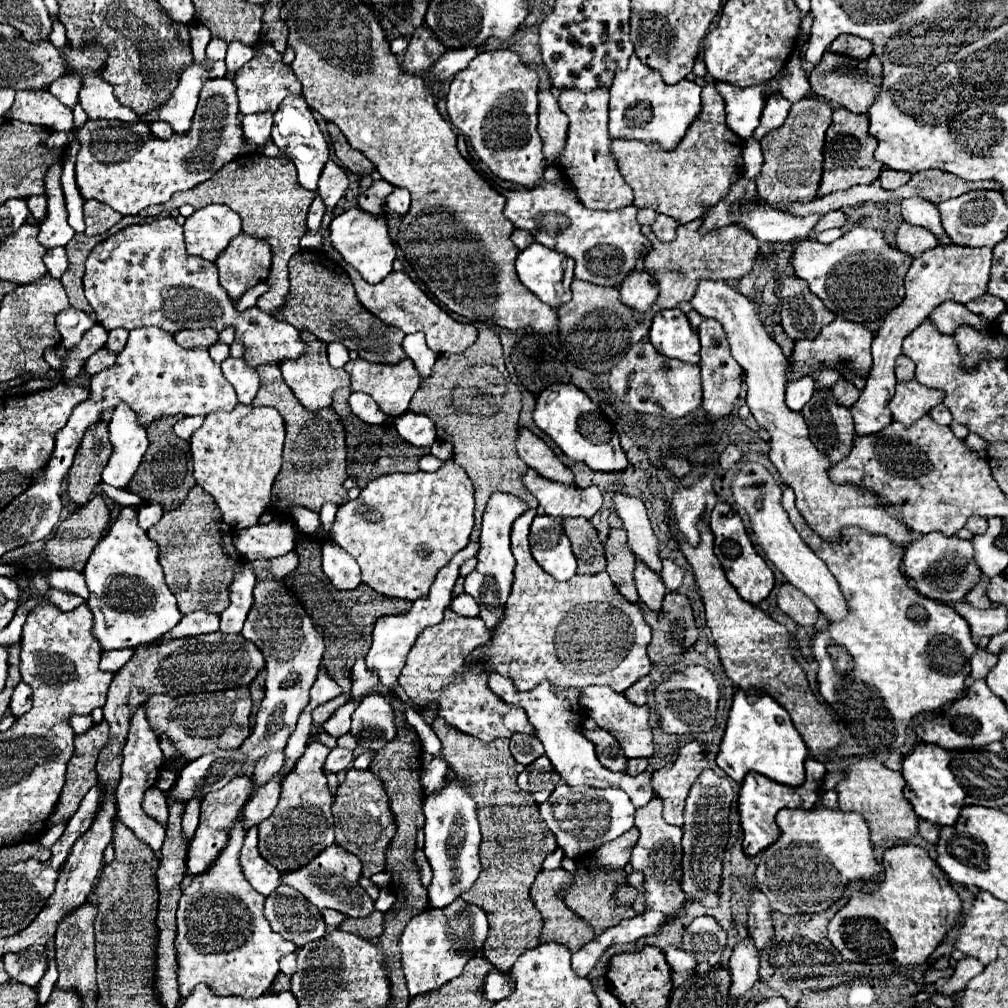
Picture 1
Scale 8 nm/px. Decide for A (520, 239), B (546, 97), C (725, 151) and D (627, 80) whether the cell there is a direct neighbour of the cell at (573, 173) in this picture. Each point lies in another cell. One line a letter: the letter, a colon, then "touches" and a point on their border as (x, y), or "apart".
A: apart
B: touches (566, 130)
C: touches (621, 173)
D: touches (608, 115)

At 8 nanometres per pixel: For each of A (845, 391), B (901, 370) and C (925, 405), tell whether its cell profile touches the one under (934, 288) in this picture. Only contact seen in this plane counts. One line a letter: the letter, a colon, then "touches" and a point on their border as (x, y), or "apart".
A: touches (856, 400)
B: touches (894, 367)
C: touches (890, 400)

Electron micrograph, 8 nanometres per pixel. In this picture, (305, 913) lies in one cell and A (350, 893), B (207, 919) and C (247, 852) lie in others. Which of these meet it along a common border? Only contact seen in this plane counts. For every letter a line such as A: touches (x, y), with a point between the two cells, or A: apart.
A: touches (302, 895)
B: touches (273, 929)
C: touches (273, 891)

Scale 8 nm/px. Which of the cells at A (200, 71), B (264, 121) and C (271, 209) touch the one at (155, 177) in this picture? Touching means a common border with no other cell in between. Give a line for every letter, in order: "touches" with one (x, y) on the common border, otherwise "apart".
A: touches (197, 104)
B: touches (243, 133)
C: touches (191, 187)

